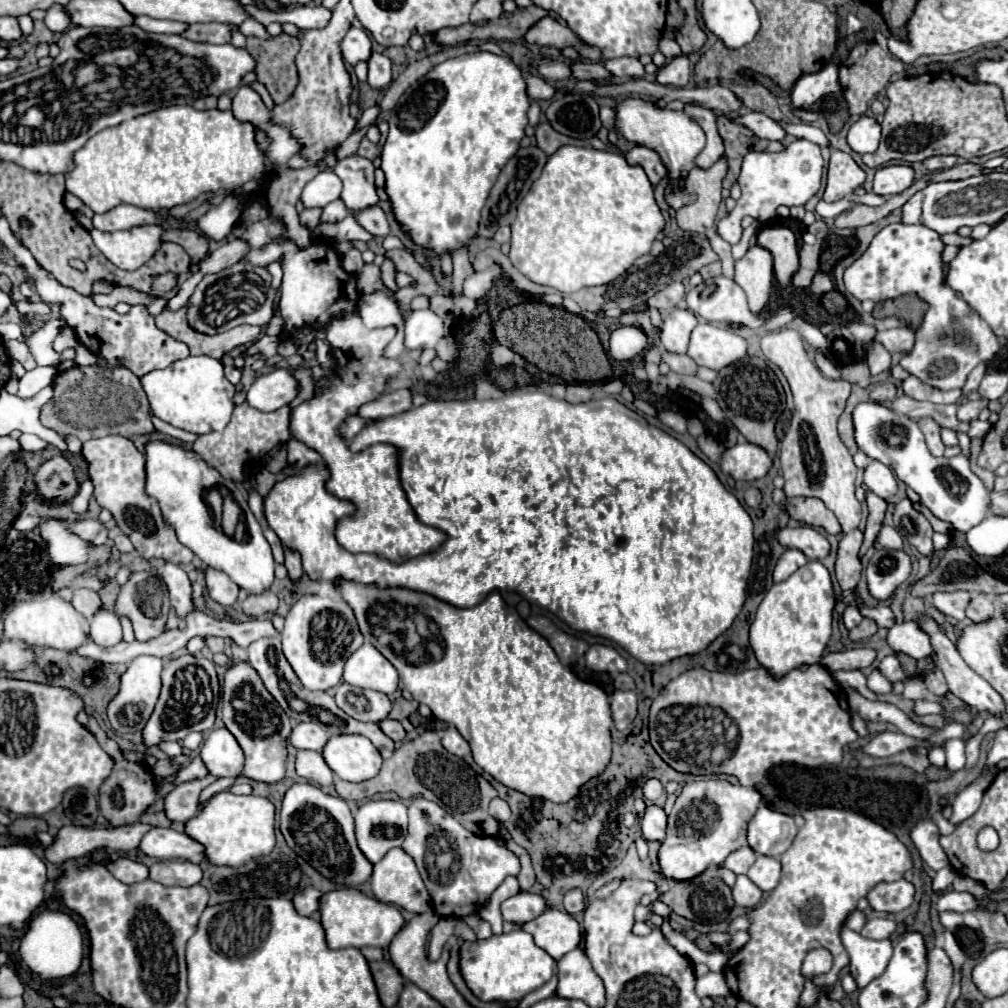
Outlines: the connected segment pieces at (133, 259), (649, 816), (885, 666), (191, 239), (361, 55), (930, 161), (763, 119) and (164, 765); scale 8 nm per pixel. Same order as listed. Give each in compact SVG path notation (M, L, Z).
M156 224L134 226L118 232L100 232L92 230L92 240L96 248L122 270L136 270L152 258L160 248L162 228Z
M648 806L642 818L644 840L664 840L666 832L666 812L660 806Z
M884 658L880 664L878 664L878 670L892 682L908 682L910 676L906 676L900 668L900 662L896 662L896 658Z
M178 230L174 236L176 236L174 242L184 246L186 254L190 256L192 266L198 264L206 256L206 252L208 252L208 238L202 236L200 232L196 232L196 230Z
M350 28L342 40L342 54L350 66L356 66L358 62L368 62L368 58L372 56L372 42L366 30Z
M932 156L932 158L926 158L922 164L928 172L938 172L938 170L946 170L946 168L952 168L958 160L954 156Z
M746 112L742 116L734 116L732 122L752 130L758 138L768 138L768 140L782 140L786 136L786 132L766 114L760 112Z
M160 758L158 764L156 764L156 768L154 768L154 774L156 774L156 776L164 776L164 778L168 778L168 776L176 774L178 770L180 770L180 766L172 764L170 758Z

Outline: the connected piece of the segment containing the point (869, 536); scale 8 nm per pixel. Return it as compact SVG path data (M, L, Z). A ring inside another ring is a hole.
M872 490L866 492L866 504L868 504L868 524L866 524L866 532L864 532L864 544L862 544L862 552L860 556L866 554L866 550L874 544L876 540L876 534L882 526L882 520L884 520L884 514L886 514L886 506L888 502L882 500L880 496L872 494Z

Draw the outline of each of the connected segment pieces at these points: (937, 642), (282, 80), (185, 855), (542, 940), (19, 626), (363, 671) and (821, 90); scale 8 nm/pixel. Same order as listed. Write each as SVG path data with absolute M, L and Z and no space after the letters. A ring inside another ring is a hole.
M928 618L926 622L918 622L918 624L920 624L920 628L922 628L924 632L928 632L930 640L932 640L932 660L934 660L936 668L940 668L942 674L946 676L948 690L950 690L956 698L960 698L960 700L964 700L966 704L970 704L972 708L978 708L980 712L988 712L988 714L992 714L992 716L996 716L996 718L1004 718L1004 716L1006 716L1006 702L1004 702L1004 698L960 658L960 654L958 654L954 642L938 630L936 622L934 622L932 618Z
M288 34L276 36L272 40L248 38L246 50L256 60L254 74L258 82L268 86L268 92L272 92L276 102L284 100L298 80L294 64L294 56L300 50L298 40Z
M152 828L140 844L140 850L146 856L158 858L158 860L170 860L170 858L182 858L194 864L204 862L204 846L200 842L192 840L184 832L176 832L172 828Z
M548 908L542 916L524 924L522 930L530 932L534 942L554 960L560 960L582 942L578 922L568 912L560 912L556 908Z
M56 596L40 602L22 602L8 614L4 622L6 640L22 640L32 646L44 646L56 650L76 650L88 640L88 630L90 630L88 620L78 610L74 610L70 602L64 602Z
M364 642L346 660L344 682L364 690L392 694L398 688L398 672L370 642Z
M830 62L822 70L814 74L806 74L798 80L798 84L792 90L792 104L796 104L796 108L808 110L822 96L838 92L838 90L840 90L838 66Z

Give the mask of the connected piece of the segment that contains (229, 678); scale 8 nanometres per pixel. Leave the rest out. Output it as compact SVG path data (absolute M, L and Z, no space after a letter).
M236 662L226 668L222 686L222 720L244 750L244 770L240 776L266 784L278 782L286 772L286 738L290 736L290 718L282 714L280 704L264 688L260 676L248 662Z

